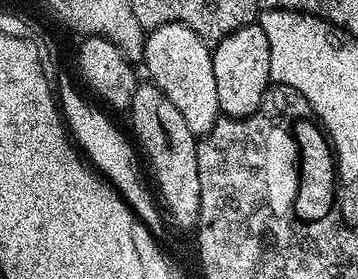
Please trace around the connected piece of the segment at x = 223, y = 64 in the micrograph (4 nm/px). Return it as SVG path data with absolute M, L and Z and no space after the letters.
M260 22L248 23L235 29L223 41L212 48L215 94L219 97L221 115L230 119L248 119L262 110L265 91L270 90L271 45L267 45L267 33L263 33Z

